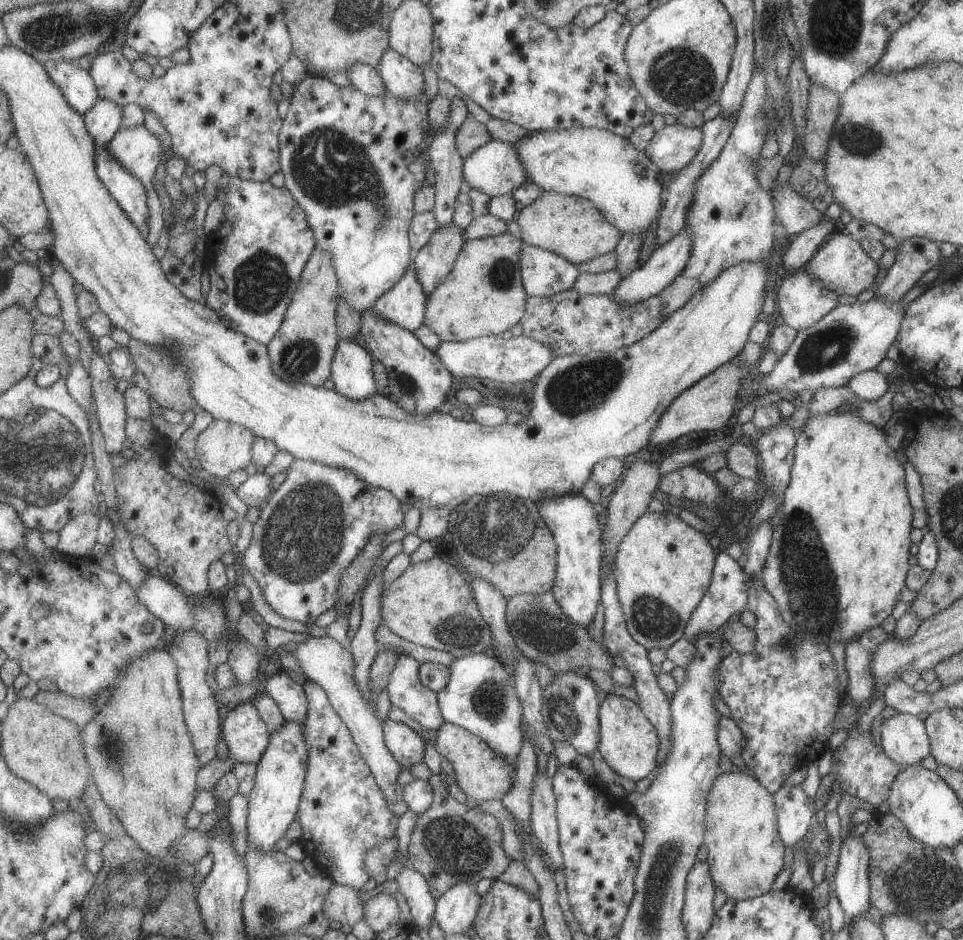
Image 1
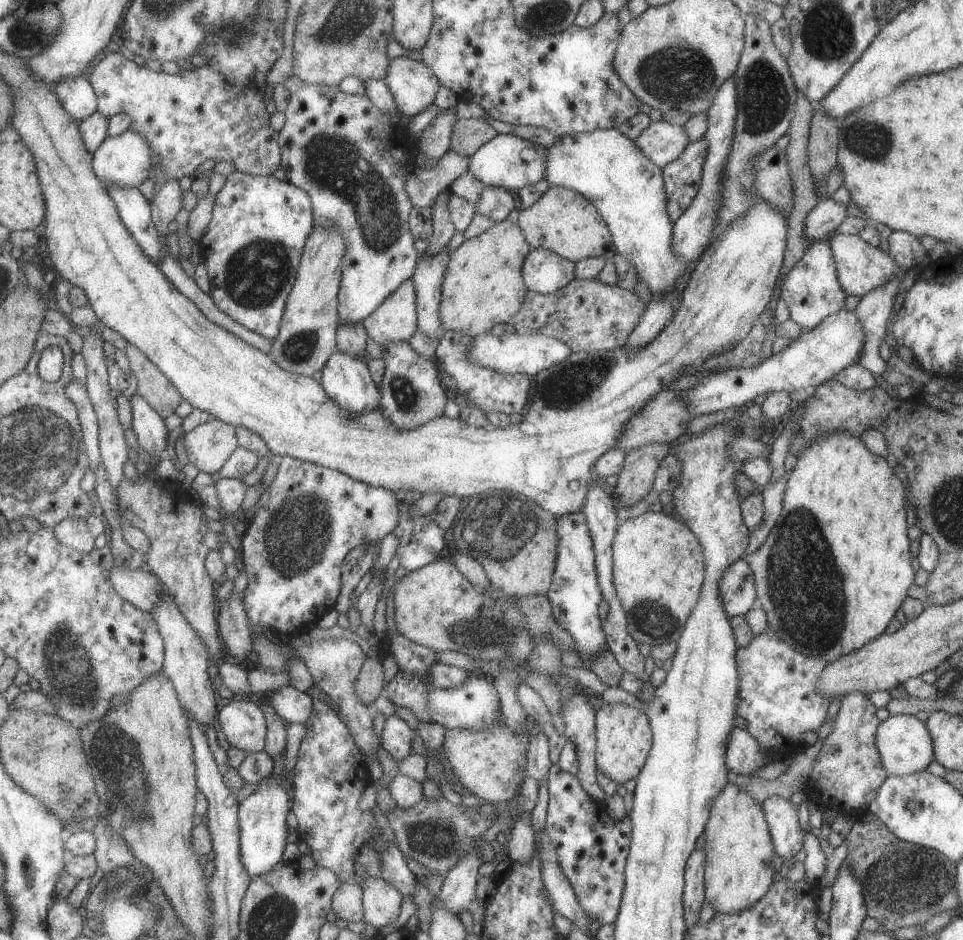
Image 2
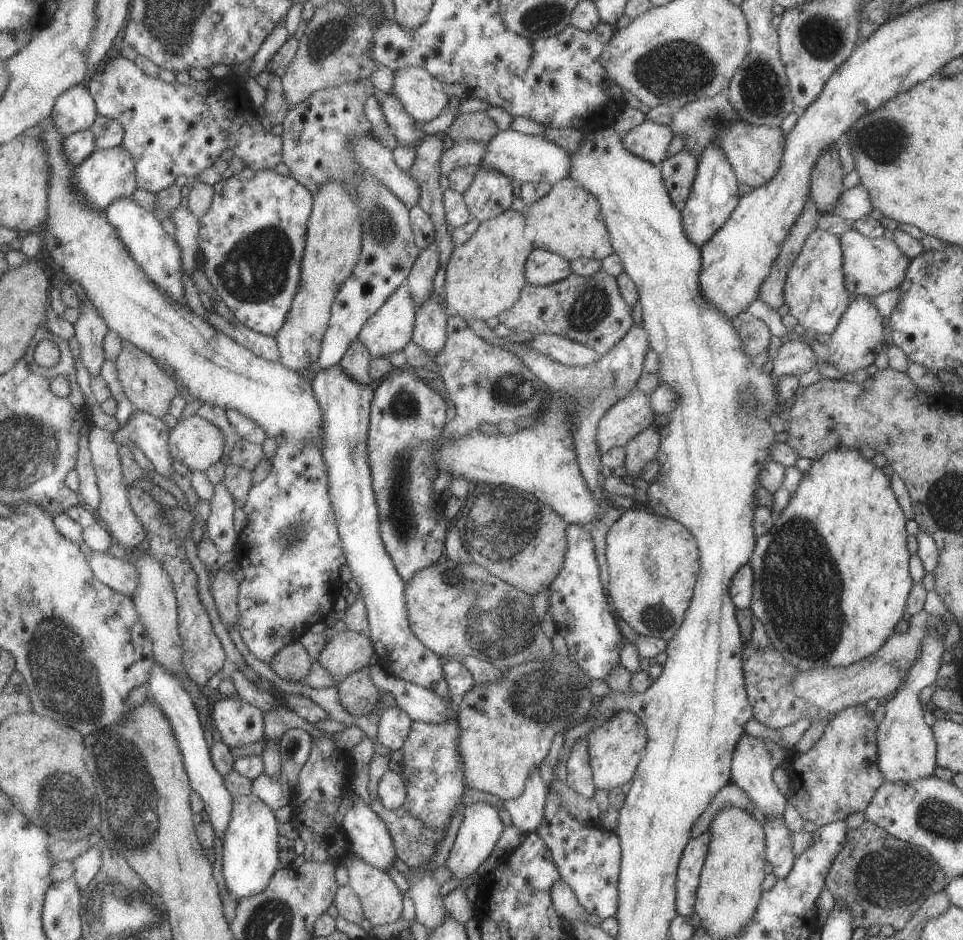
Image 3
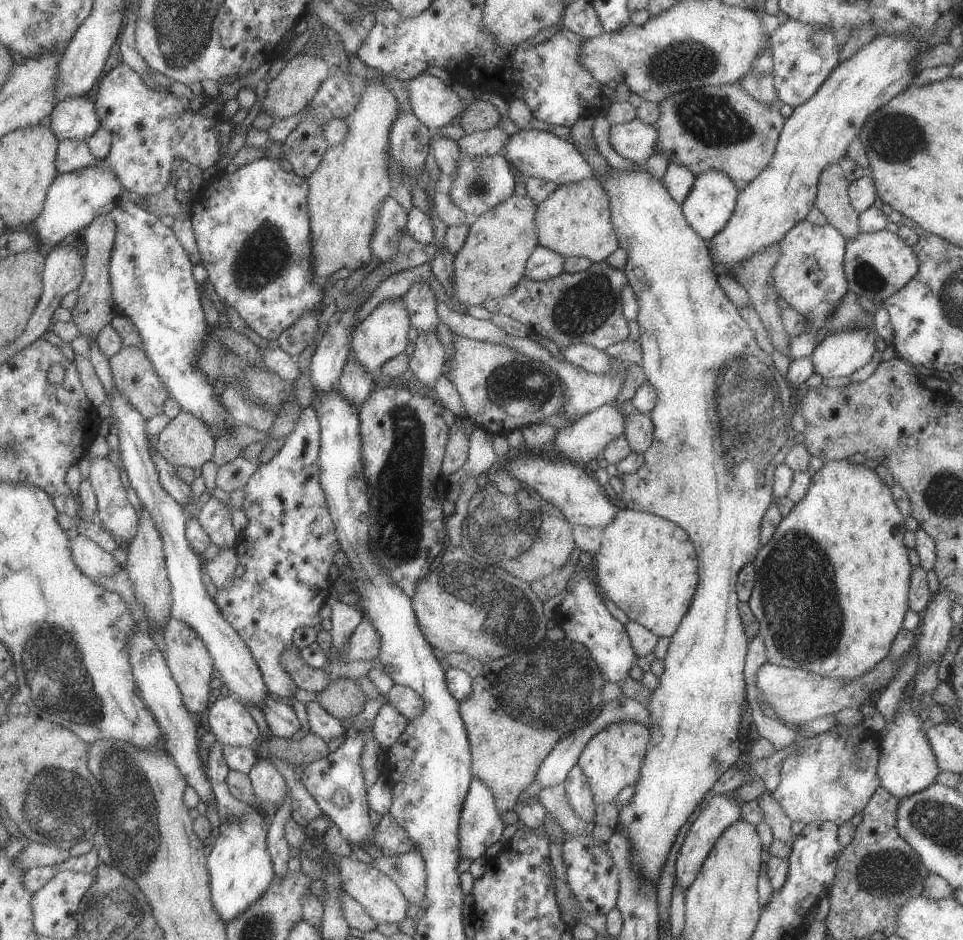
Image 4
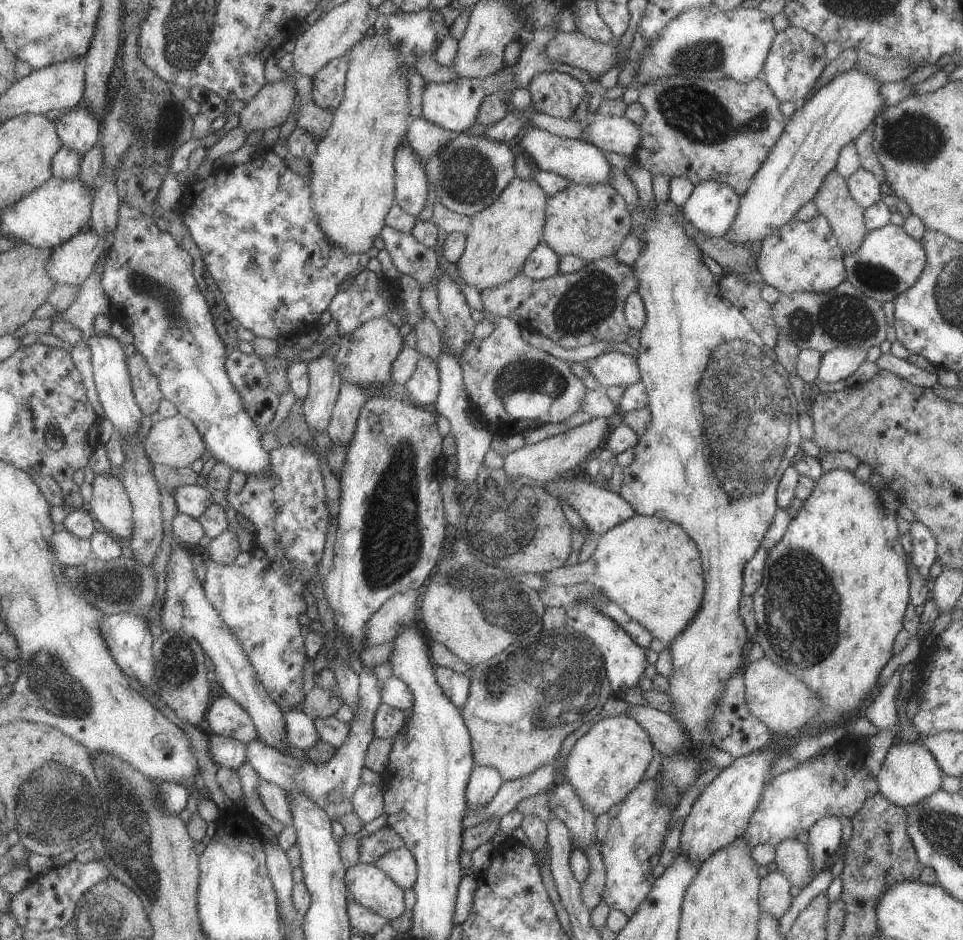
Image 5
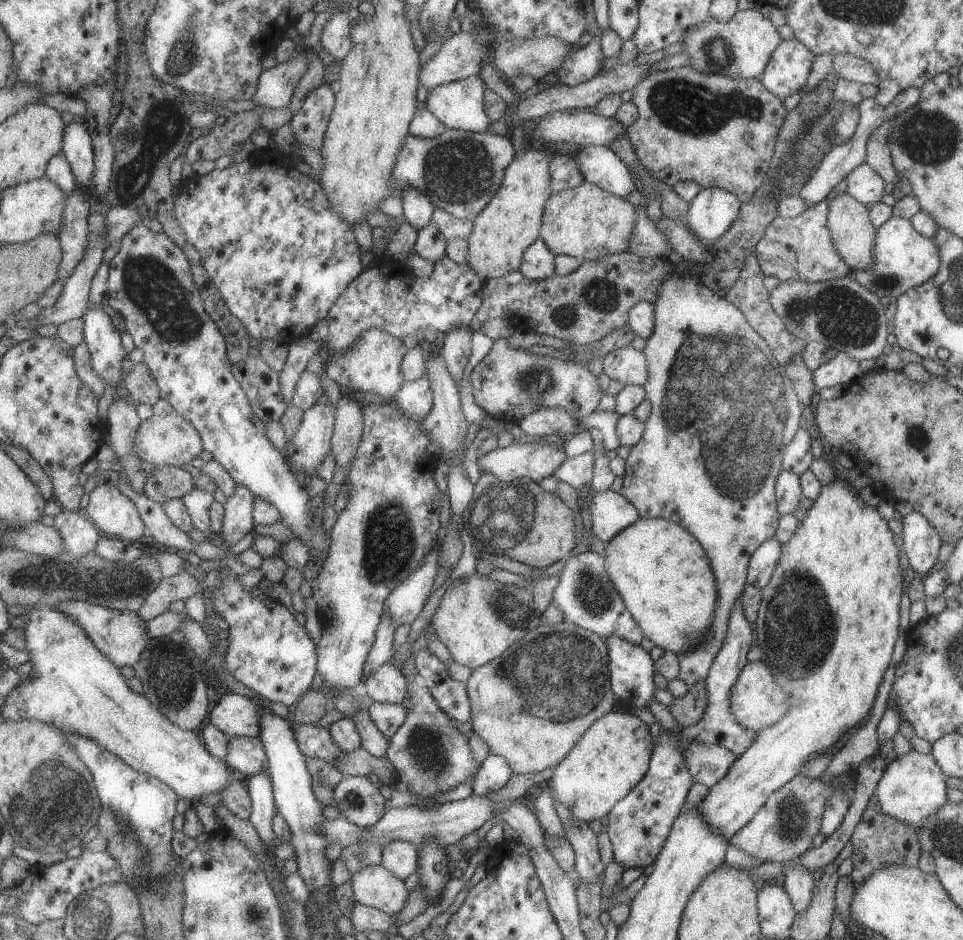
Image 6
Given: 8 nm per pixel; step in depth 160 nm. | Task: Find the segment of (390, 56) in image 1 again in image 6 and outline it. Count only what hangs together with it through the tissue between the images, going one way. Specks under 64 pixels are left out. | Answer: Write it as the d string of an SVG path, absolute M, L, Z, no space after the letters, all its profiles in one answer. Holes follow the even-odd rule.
M473 75L452 83L443 83L428 92L426 106L449 129L461 129L472 133L482 133L491 123L485 109L485 83L479 75Z

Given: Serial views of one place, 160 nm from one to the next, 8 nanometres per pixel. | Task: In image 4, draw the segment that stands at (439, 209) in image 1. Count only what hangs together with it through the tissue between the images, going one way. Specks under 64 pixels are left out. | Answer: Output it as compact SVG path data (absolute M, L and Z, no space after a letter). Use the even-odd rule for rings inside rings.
M427 281L415 283L404 298L411 313L413 327L418 332L437 330L441 321L437 310L438 300Z

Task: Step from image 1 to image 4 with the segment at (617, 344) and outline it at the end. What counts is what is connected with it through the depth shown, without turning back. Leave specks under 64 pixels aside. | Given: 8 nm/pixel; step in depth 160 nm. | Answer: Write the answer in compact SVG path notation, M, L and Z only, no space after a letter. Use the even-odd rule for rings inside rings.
M599 261L591 263L584 271L573 274L563 272L546 281L534 281L523 276L513 292L491 299L482 306L491 313L522 322L531 333L548 338L559 349L586 344L605 351L607 346L627 338L627 320L620 303L620 292L627 282L622 269Z

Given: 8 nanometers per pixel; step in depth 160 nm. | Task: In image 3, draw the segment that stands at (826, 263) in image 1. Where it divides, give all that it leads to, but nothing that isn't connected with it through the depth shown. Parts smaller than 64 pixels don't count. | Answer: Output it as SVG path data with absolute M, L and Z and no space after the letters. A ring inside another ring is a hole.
M853 228L842 232L837 238L842 250L844 287L848 293L873 297L901 284L910 260L899 252L893 241L883 237L870 239Z

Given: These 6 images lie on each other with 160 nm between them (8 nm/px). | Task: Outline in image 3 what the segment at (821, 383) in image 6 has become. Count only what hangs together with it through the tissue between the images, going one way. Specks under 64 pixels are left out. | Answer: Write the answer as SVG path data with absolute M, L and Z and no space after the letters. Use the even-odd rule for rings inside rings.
M856 296L842 312L841 318L838 320L837 326L830 334L830 339L826 344L820 344L816 339L805 340L805 337L797 335L793 331L787 332L787 334L780 339L780 342L783 344L792 340L806 341L807 345L813 350L816 361L819 362L819 364L821 361L831 363L842 373L865 369L869 364L873 364L875 356L882 351L881 348L883 348L886 339L883 335L882 317L879 315L875 305L871 302L871 299L872 297Z

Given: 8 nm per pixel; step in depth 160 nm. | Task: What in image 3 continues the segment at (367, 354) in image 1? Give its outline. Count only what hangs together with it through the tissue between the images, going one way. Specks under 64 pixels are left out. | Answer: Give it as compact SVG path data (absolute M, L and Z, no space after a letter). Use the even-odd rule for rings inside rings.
M342 364L331 368L316 370L311 381L315 394L322 404L324 412L324 431L326 438L322 448L323 456L330 472L330 493L338 518L338 527L343 539L343 546L348 558L347 566L353 574L353 579L361 588L360 594L365 599L371 628L370 638L374 642L379 664L385 666L397 678L411 681L419 686L434 690L442 697L455 699L450 694L450 686L444 671L444 660L434 650L431 650L411 628L406 599L406 580L399 574L394 558L387 550L382 537L382 512L378 505L374 489L374 478L369 456L368 436L372 419L372 406L375 398L375 385L366 385L351 376Z

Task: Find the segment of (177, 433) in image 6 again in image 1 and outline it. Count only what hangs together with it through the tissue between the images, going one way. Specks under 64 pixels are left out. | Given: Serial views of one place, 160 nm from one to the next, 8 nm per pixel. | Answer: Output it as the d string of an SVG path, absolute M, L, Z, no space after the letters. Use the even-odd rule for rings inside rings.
M223 419L213 420L213 424L199 434L196 449L197 459L209 475L218 477L219 479L226 479L231 472L245 469L249 464L253 463L253 442L255 442L255 438L255 434L245 428L245 426Z

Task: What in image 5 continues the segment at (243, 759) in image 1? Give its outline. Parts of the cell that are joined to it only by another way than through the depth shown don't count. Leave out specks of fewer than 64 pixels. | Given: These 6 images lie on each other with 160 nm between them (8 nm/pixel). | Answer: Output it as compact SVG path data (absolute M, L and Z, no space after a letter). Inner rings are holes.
M231 695L218 698L208 710L207 729L224 737L231 737L245 744L260 739L254 718Z

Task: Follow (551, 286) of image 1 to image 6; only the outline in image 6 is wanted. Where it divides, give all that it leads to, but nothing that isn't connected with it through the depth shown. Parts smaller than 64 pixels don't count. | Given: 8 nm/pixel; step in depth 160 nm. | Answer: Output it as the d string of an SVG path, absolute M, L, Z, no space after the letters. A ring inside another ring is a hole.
M538 238L526 248L519 270L531 280L549 278L554 273L555 257L543 240Z

